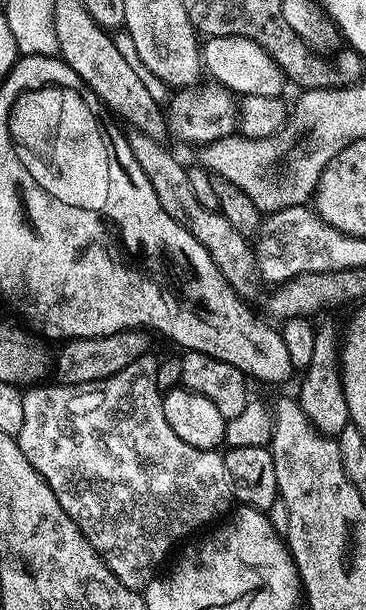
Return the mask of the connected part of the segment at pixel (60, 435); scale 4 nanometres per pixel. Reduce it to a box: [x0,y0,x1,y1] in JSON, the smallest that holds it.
[18,353,234,591]

